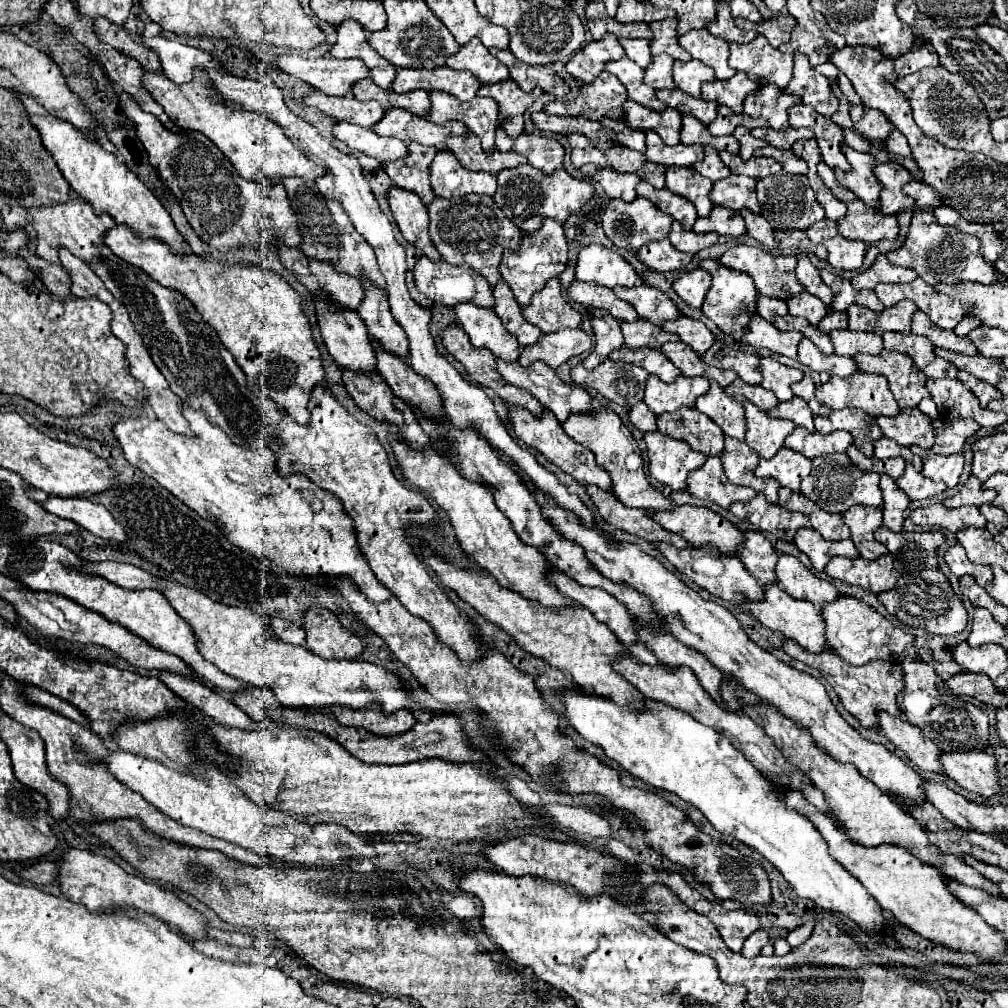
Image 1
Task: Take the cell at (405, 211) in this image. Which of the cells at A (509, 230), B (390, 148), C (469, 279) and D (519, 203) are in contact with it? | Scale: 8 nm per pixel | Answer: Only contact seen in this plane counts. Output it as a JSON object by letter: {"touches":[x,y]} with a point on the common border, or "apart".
{"A":{"touches":[429,234]},"B":"apart","C":{"touches":[429,257]},"D":"apart"}

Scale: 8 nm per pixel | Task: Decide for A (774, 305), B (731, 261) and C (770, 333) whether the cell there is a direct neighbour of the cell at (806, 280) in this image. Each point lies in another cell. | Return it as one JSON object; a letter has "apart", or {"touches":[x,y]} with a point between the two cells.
{"A":"apart","B":{"touches":[795,275]},"C":"apart"}

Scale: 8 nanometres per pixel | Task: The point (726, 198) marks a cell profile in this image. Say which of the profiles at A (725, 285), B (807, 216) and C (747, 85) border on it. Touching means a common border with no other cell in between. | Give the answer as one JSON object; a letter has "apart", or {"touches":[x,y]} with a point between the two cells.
{"A":"apart","B":{"touches":[757,198]},"C":"apart"}

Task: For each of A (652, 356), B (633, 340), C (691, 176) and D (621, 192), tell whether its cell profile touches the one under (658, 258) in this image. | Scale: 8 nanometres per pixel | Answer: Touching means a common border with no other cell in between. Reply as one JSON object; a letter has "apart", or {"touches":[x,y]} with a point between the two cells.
{"A":"apart","B":"apart","C":"apart","D":"apart"}

